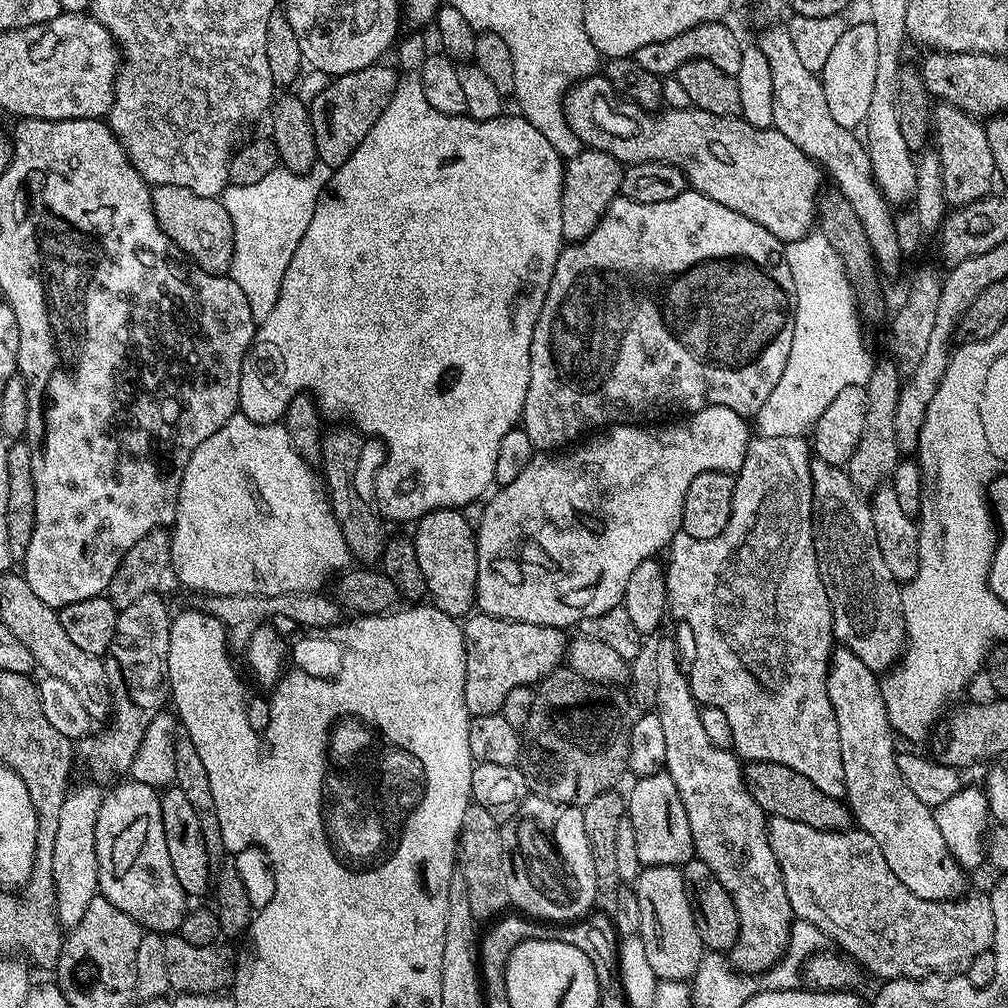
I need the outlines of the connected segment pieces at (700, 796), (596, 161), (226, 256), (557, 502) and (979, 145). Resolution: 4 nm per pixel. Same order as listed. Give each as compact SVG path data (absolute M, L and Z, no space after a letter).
M661 637L658 646L659 685L658 698L654 711L662 718L662 731L666 738L667 774L674 778L674 786L678 786L678 794L682 798L682 806L686 806L686 818L690 818L690 834L694 838L696 856L726 886L734 906L738 910L740 929L736 945L730 949L730 964L738 973L758 975L780 963L784 952L788 949L788 939L792 934L794 917L790 898L786 898L786 886L782 882L782 870L778 866L778 858L774 858L774 850L770 850L768 841L768 820L766 813L754 802L750 790L744 781L744 769L735 751L726 748L715 748L702 727L700 717L701 705L696 703L692 693L689 677L681 670L679 653L673 637Z
M584 148L564 165L562 186L562 234L565 241L584 240L598 226L612 201L620 196L625 165L610 154Z
M158 184L152 188L152 209L158 226L195 267L211 276L223 276L231 269L234 222L230 222L223 199L194 194L194 190L186 190L186 186Z
M710 406L691 413L681 424L660 422L655 426L639 424L618 424L609 427L597 440L584 444L581 448L573 447L573 452L563 454L536 454L533 455L530 466L514 478L514 482L503 485L496 497L489 499L485 506L485 513L480 527L475 529L476 549L478 550L478 582L476 583L476 608L483 615L493 616L499 620L513 620L514 622L530 622L538 626L550 626L561 630L579 625L581 620L594 618L598 614L606 614L606 610L619 608L624 603L626 582L630 582L630 574L635 568L653 559L656 552L663 553L671 545L677 532L681 531L682 502L686 498L686 490L690 490L690 482L698 478L703 472L730 472L739 473L742 462L748 453L750 424L745 417L739 416L734 410L726 410L726 406Z
M940 102L935 105L932 114L932 127L934 129L934 144L940 154L941 166L944 168L944 190L947 203L959 206L984 199L993 191L992 180L994 184L996 176L994 158L990 154L990 142L986 142L984 124L977 117L968 116L962 110L958 110L953 104Z

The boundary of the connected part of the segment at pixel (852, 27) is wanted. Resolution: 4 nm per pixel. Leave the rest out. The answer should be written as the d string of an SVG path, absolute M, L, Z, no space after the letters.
M871 22L849 23L842 38L838 38L826 66L818 73L826 94L826 106L838 126L859 129L870 114L870 94L874 94L874 70L878 70L878 30Z

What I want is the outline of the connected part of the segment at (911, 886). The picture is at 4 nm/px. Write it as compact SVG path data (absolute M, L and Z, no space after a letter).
M836 646L832 649L832 660L828 663L828 693L830 694L830 704L834 706L834 714L838 718L838 742L842 742L842 774L846 782L846 790L844 796L846 803L852 810L852 819L858 825L859 831L870 834L870 838L874 838L874 842L878 842L878 850L882 850L882 858L886 858L886 866L890 866L890 870L894 870L894 878L898 878L898 882L902 882L902 886L906 886L906 890L910 890L912 894L918 898L926 898L927 900L955 900L965 895L964 876L965 869L957 864L956 859L950 854L950 850L946 846L946 838L942 834L942 830L938 826L933 809L925 805L910 786L907 785L899 768L896 765L898 748L892 741L894 739L894 731L892 729L892 721L887 718L886 702L883 701L882 690L880 689L880 680L877 673L870 670L870 666L866 666L866 662L862 662L862 658L858 658L858 654L854 654L849 648Z

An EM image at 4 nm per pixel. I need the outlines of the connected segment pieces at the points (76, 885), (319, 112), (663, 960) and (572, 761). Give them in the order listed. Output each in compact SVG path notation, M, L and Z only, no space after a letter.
M95 782L80 784L71 789L62 802L62 810L58 814L58 834L54 838L54 890L56 891L56 919L65 929L71 930L82 922L82 914L90 902L98 895L98 854L96 853L96 827L98 826L98 810L102 806L105 793L101 785Z
M384 62L354 70L345 76L337 76L310 102L316 159L325 168L337 169L350 158L350 154L361 151L370 134L370 126L378 122L382 110L392 104L398 94L398 72L387 68Z
M674 866L641 867L634 887L637 894L637 904L642 914L639 938L642 946L646 946L646 958L654 969L657 981L691 981L698 970L699 963L702 962L706 949L698 934L698 926L694 926L694 910L690 910L690 898L686 898L683 871Z
M561 666L552 671L545 680L535 685L534 706L530 712L530 718L526 726L520 732L520 762L519 767L524 771L524 777L528 783L528 791L531 795L540 796L543 800L558 802L559 804L574 804L582 806L590 802L590 798L598 798L598 794L615 789L616 783L620 780L620 775L628 772L628 751L630 750L630 730L632 729L633 713L628 713L624 707L630 704L630 696L623 687L610 684L595 684L578 674L574 674L572 669L567 666Z

